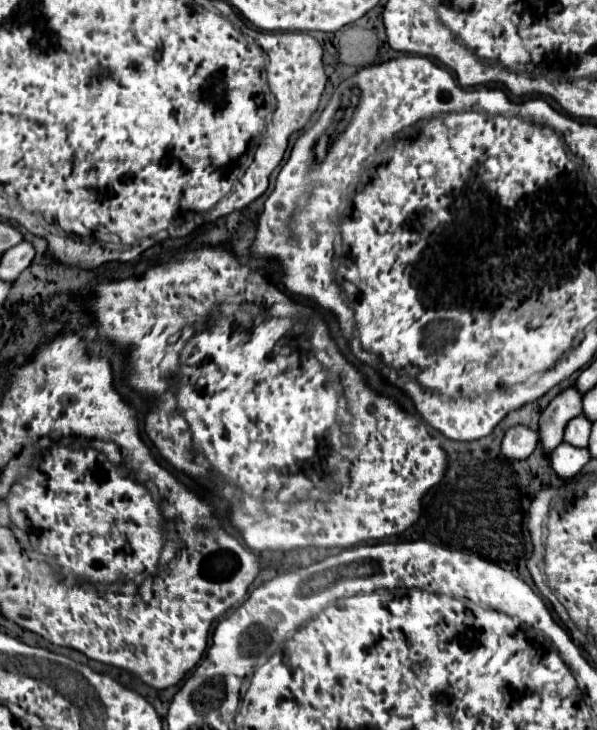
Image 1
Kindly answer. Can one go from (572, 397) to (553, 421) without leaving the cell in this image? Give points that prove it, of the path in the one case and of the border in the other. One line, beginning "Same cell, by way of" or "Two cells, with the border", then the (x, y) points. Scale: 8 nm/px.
Same cell, by way of (562, 404)

